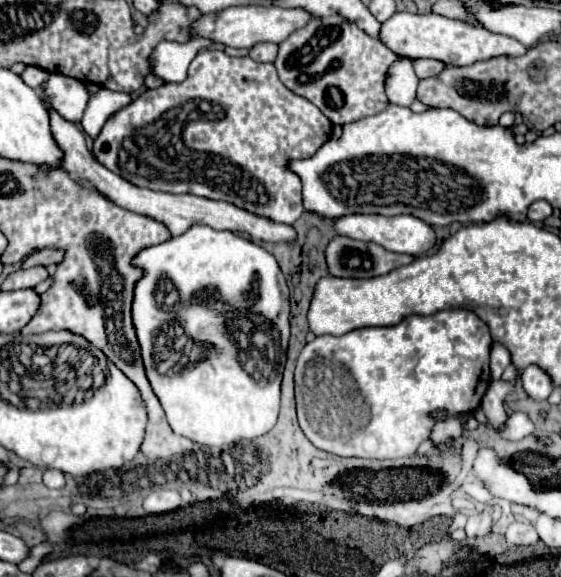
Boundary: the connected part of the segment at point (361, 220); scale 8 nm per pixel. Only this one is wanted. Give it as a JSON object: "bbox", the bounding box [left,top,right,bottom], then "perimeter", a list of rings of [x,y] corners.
{"bbox":[336,215,436,255],"perimeter":[[[346,215],[336,219],[336,231],[358,239],[358,241],[374,241],[378,245],[382,245],[388,251],[394,253],[406,253],[406,255],[424,255],[428,253],[434,243],[436,243],[436,235],[432,231],[432,227],[428,223],[424,223],[422,219],[414,217],[414,215],[394,215],[394,217],[384,217],[384,215]]]}

